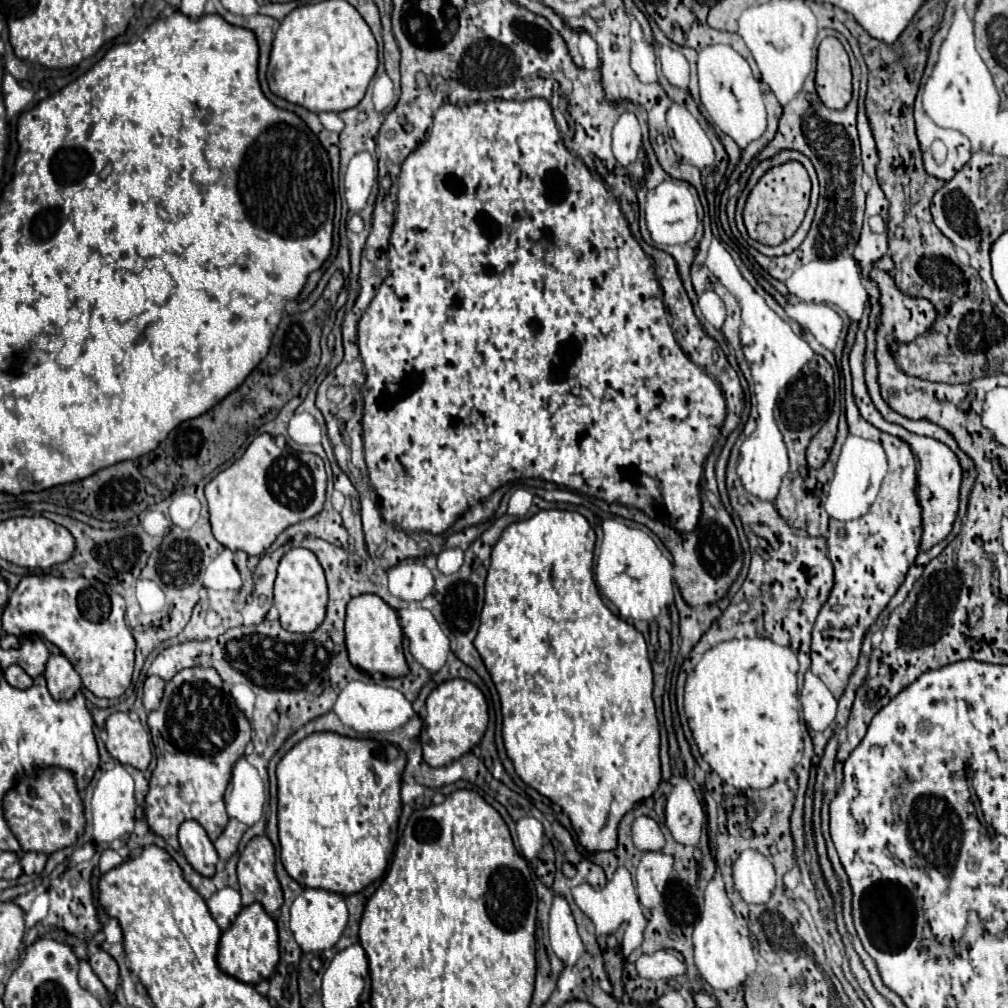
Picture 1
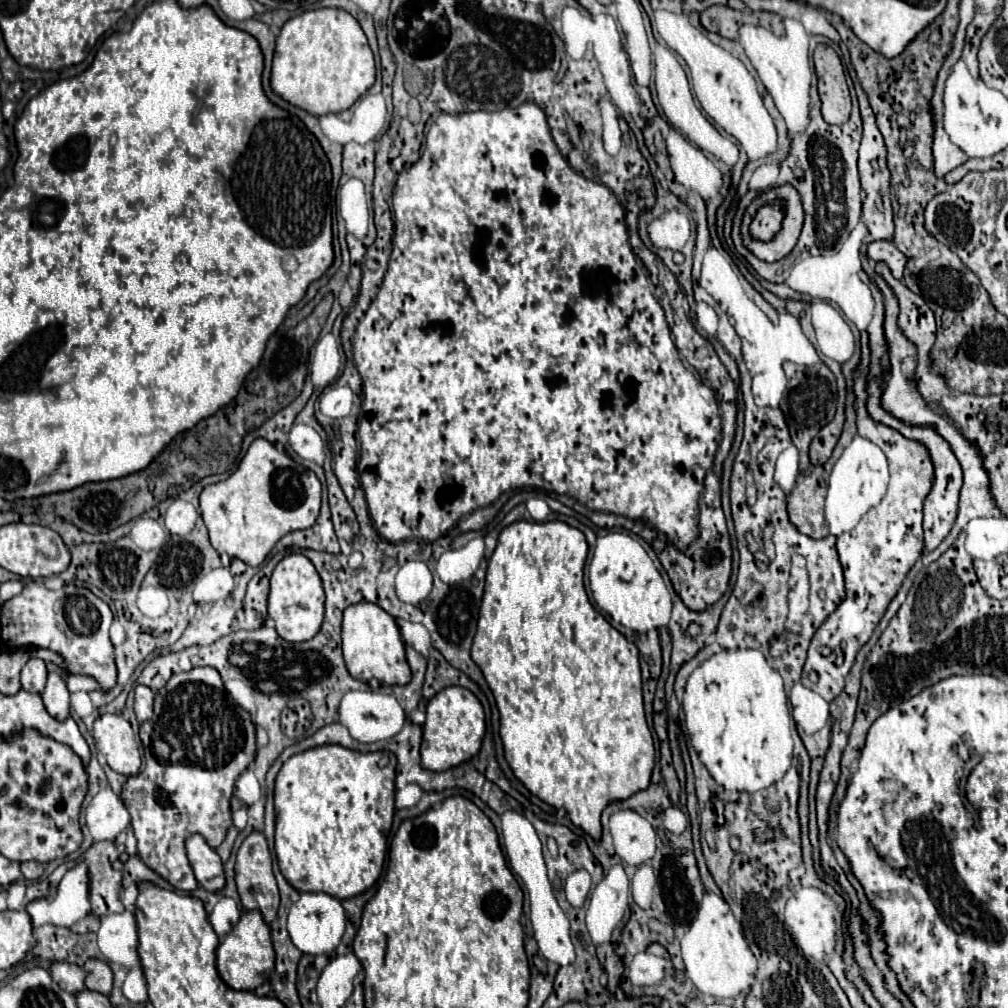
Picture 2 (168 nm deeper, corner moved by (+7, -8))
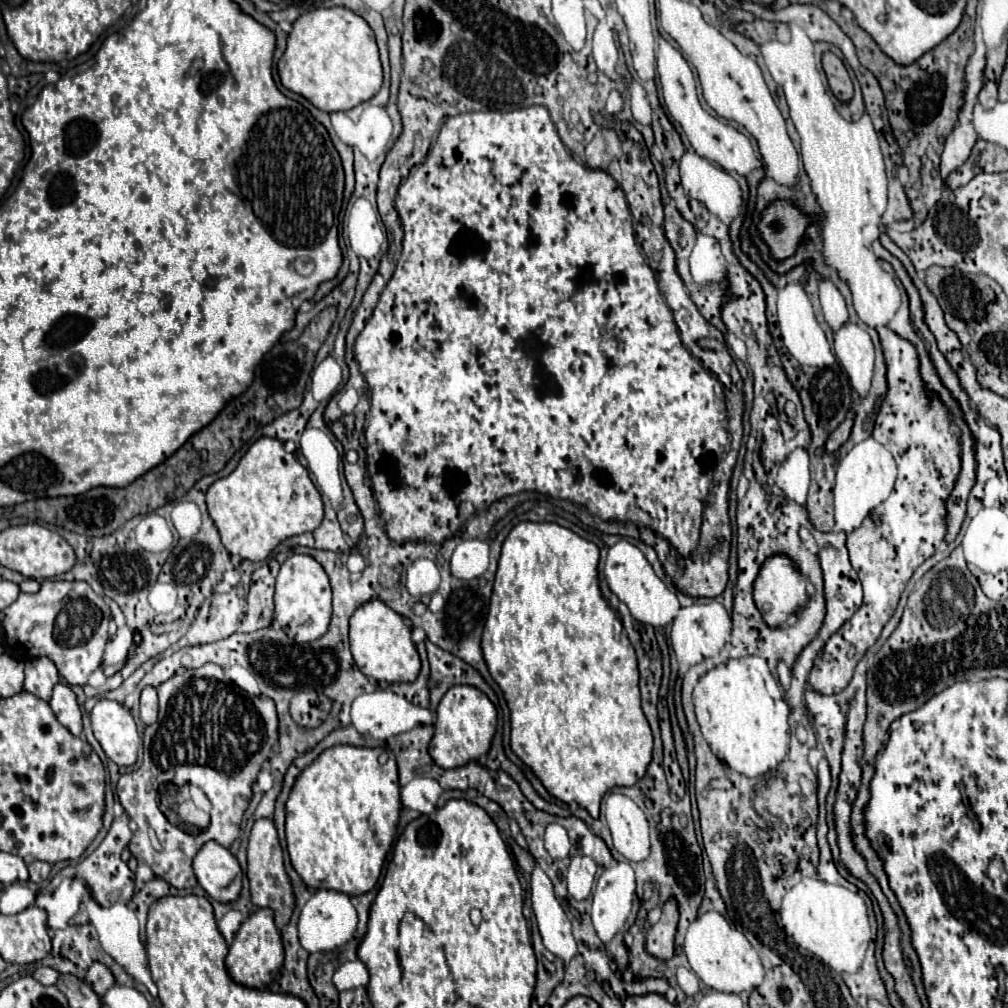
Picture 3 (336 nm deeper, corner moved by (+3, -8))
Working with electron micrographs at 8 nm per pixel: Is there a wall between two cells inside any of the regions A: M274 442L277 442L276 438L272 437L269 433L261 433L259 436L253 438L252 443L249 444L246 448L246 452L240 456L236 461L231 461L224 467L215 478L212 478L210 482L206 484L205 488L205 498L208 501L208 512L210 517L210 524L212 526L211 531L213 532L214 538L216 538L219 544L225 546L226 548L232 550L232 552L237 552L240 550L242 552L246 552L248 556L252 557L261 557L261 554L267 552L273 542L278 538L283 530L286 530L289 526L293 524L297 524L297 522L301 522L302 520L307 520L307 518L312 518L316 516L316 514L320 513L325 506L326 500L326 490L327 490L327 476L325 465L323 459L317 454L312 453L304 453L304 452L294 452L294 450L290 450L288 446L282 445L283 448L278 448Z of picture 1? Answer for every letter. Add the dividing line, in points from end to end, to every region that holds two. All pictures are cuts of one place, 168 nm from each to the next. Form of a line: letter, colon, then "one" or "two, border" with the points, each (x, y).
A: one

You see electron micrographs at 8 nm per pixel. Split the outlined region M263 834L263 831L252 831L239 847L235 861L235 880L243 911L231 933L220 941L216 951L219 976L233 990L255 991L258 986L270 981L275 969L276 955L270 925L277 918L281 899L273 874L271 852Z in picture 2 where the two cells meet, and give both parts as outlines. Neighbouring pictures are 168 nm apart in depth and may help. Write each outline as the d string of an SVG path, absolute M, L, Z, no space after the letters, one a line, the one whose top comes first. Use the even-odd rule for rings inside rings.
M254 830L243 840L236 855L235 880L242 909L260 910L263 913L264 922L272 925L277 918L281 899L273 874L271 852L263 834L263 831Z
M260 910L242 911L240 919L234 924L216 951L216 966L219 976L233 990L255 991L258 986L270 981L275 969L275 951L273 949L270 925L264 922Z

